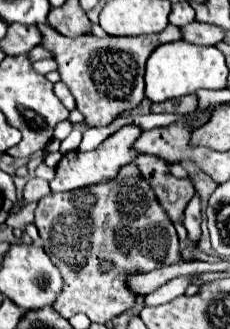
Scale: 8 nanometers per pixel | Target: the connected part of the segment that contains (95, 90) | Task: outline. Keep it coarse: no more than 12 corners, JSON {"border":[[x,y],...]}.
{"border":[[46,25],[42,47],[90,127],[144,97],[146,59],[162,35],[68,39]]}

